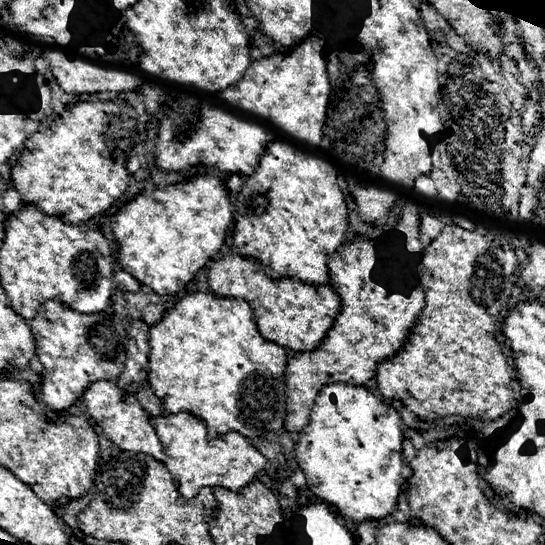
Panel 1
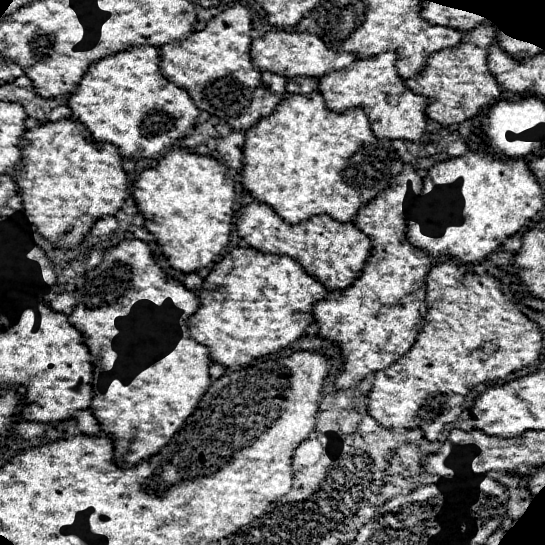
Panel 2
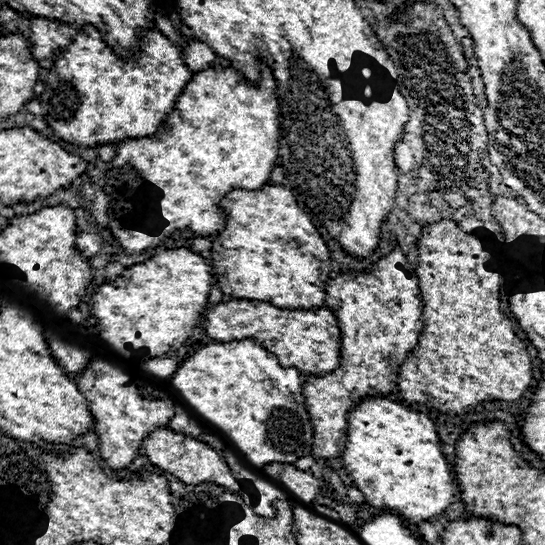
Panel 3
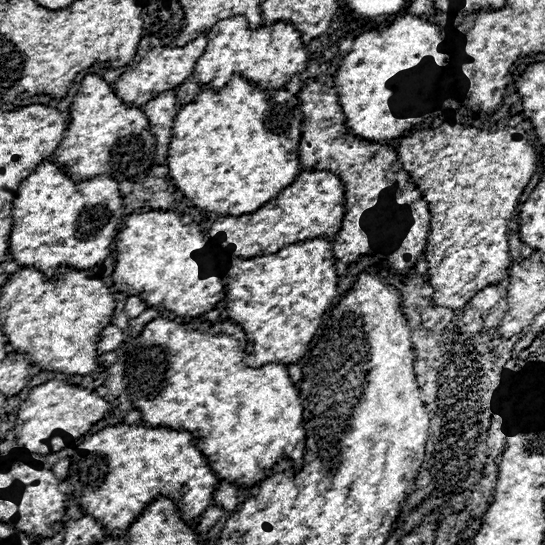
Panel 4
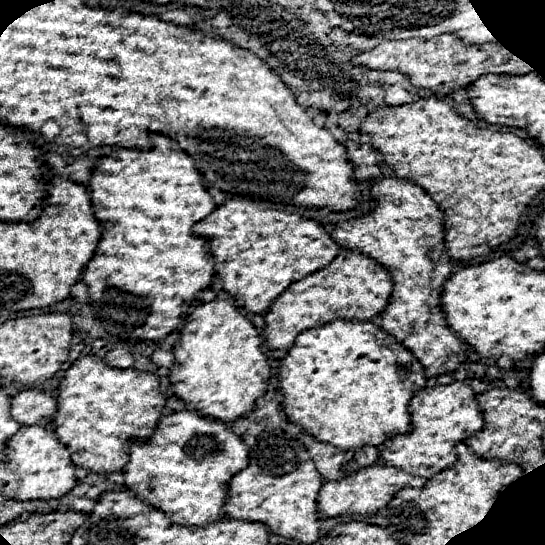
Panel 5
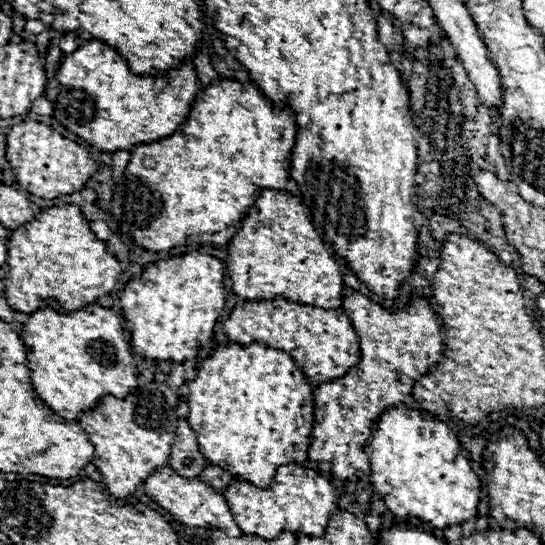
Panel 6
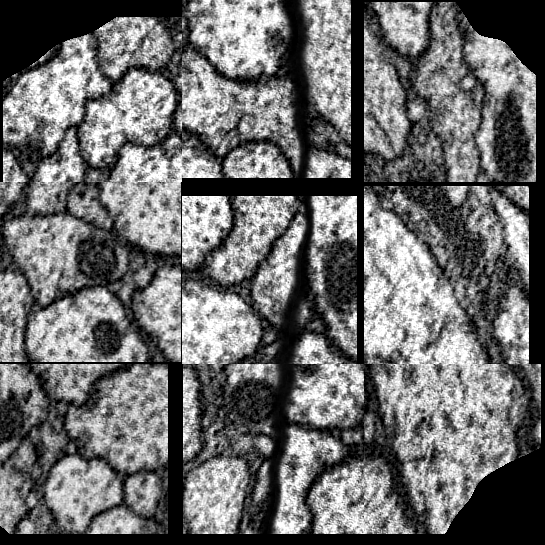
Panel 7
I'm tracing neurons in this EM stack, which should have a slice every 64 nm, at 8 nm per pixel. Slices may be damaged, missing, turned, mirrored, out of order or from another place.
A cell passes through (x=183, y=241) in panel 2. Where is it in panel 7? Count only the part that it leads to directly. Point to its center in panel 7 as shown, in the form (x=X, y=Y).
(x=198, y=331)

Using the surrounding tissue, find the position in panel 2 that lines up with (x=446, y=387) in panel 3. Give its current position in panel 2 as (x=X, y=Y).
(x=481, y=293)

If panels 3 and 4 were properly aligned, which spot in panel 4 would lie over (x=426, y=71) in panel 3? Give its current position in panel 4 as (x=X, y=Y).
(x=449, y=464)

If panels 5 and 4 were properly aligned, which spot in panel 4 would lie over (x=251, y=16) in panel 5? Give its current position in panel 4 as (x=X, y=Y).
(x=455, y=454)

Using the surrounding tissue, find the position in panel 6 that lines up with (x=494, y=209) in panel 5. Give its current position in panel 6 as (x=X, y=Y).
(x=475, y=382)

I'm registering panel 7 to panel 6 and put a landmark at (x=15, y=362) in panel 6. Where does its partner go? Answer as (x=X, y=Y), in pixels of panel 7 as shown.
(x=24, y=389)

